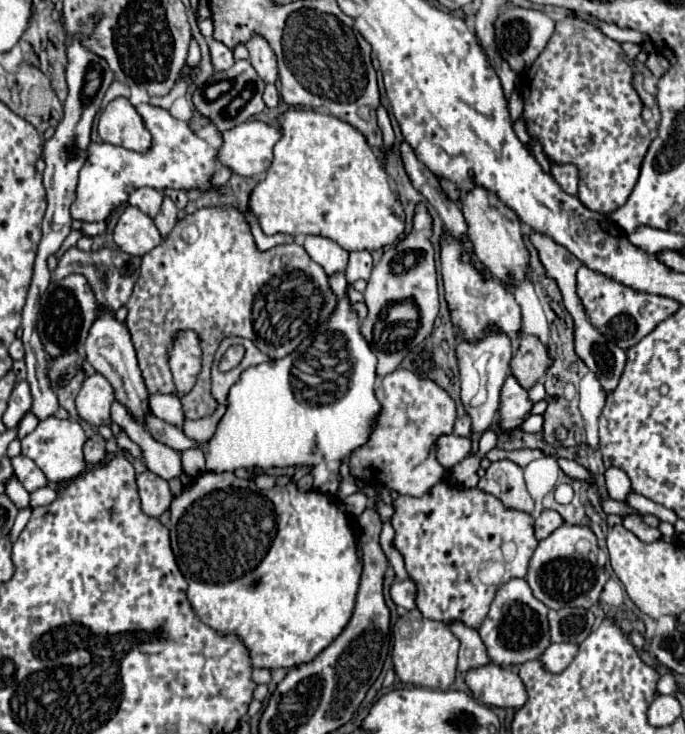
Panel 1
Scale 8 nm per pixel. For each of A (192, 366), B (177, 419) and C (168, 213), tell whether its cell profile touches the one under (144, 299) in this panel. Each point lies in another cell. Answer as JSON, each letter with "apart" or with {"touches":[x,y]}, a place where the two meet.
{"A":{"touches":[201,355]},"B":{"touches":[182,409]},"C":{"touches":[171,229]}}

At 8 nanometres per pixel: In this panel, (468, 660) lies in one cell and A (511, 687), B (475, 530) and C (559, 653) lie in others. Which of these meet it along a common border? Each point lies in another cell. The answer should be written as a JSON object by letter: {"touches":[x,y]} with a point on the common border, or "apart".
{"A":{"touches":[476,666]},"B":{"touches":[463,624]},"C":"apart"}

